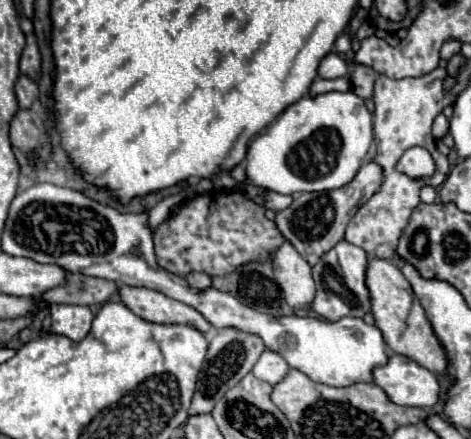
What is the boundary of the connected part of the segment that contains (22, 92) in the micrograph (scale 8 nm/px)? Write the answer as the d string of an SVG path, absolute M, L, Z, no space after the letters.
M20 75L18 81L16 81L16 97L18 97L18 105L20 107L30 107L34 103L34 99L38 97L38 85L26 77L26 75Z

